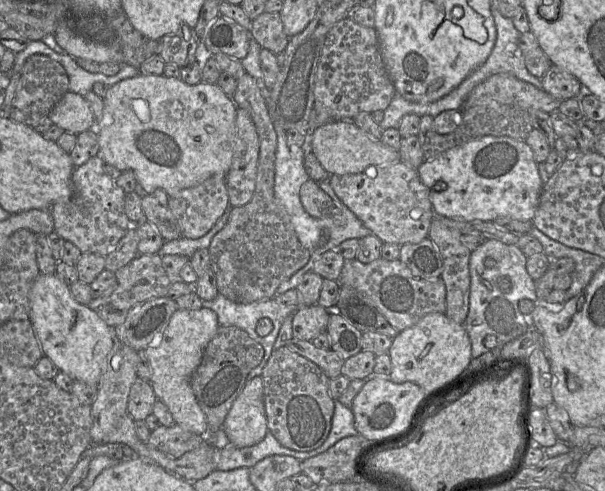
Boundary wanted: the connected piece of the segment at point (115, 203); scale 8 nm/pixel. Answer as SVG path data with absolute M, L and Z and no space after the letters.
M92 157L71 175L72 195L69 199L59 199L50 207L54 220L54 231L65 241L72 242L82 253L108 255L126 234L132 223L125 211L126 193L106 173L104 161Z

